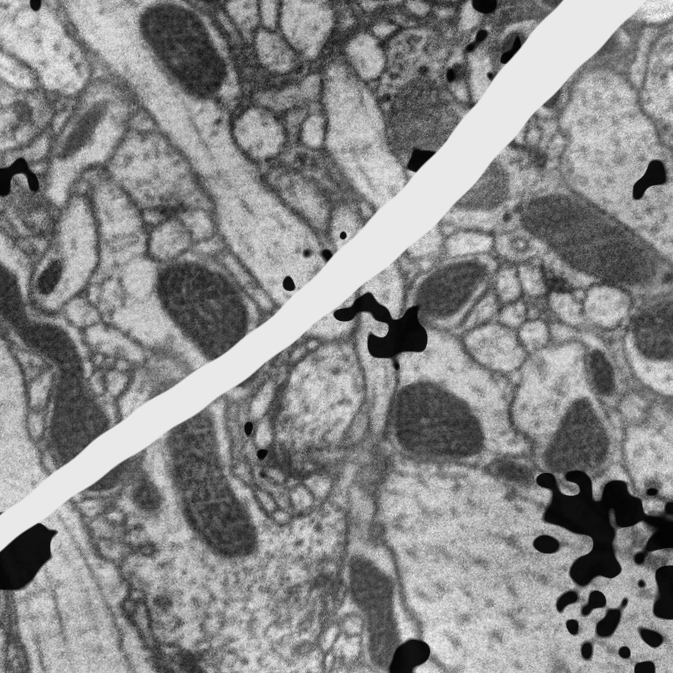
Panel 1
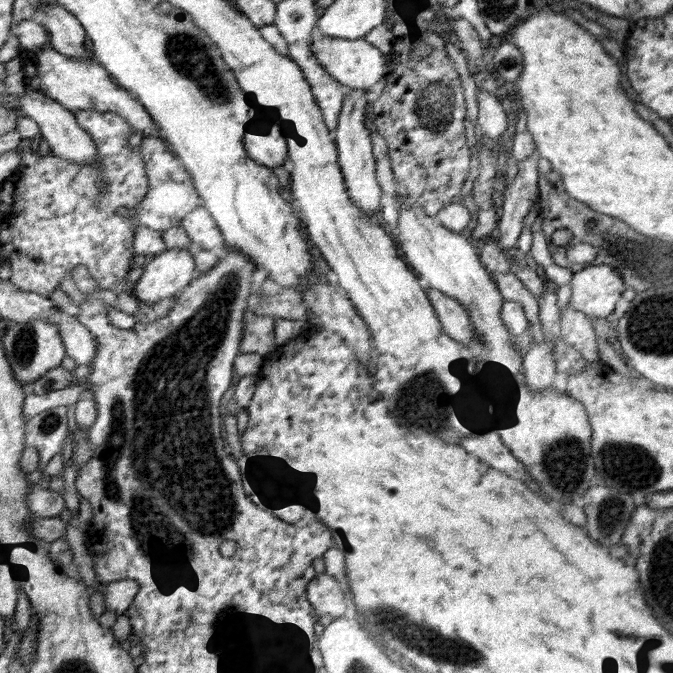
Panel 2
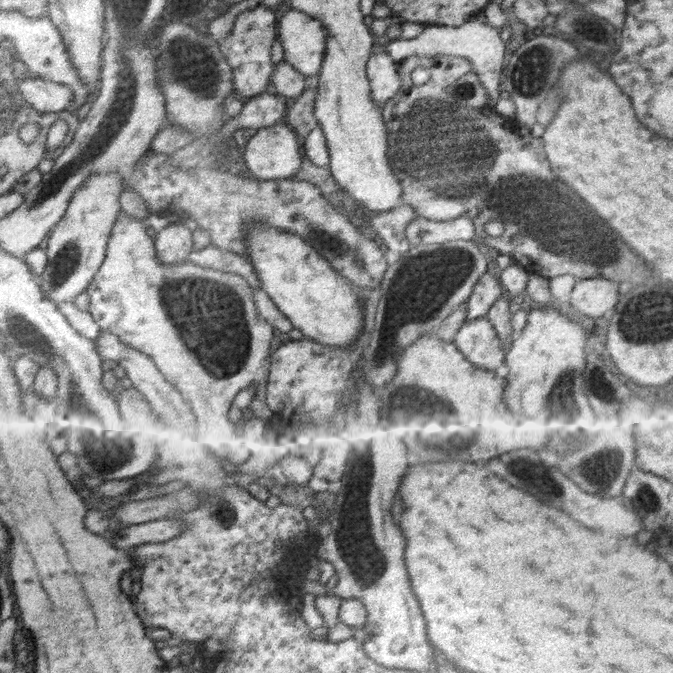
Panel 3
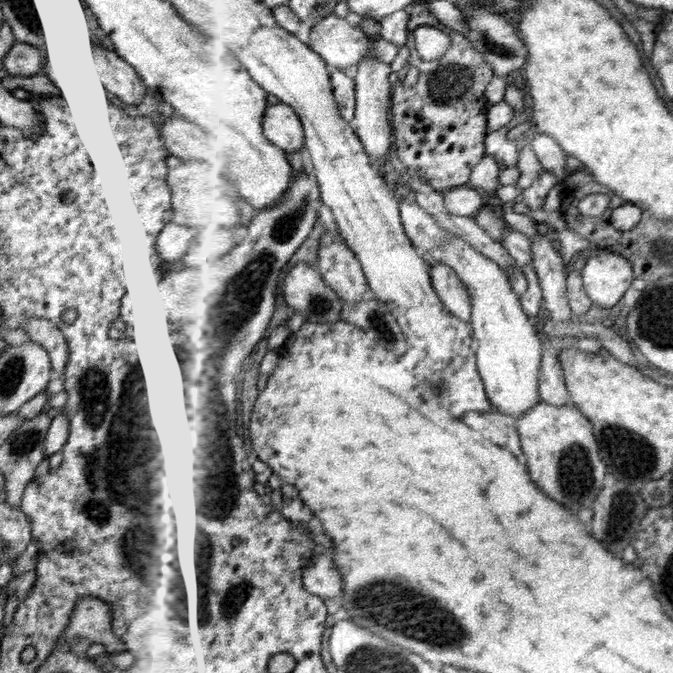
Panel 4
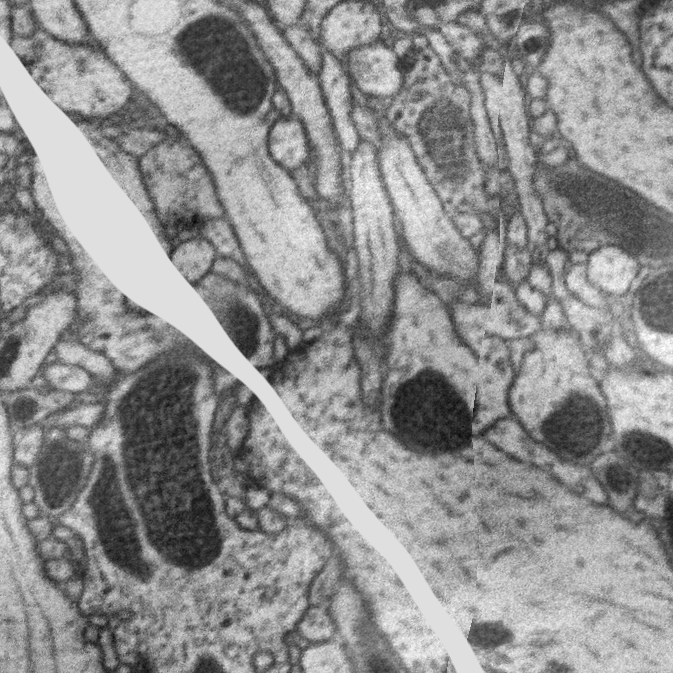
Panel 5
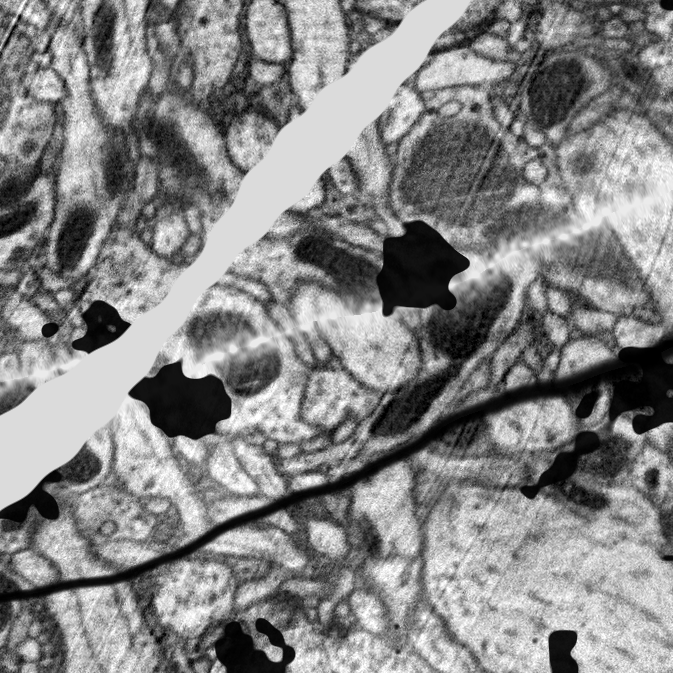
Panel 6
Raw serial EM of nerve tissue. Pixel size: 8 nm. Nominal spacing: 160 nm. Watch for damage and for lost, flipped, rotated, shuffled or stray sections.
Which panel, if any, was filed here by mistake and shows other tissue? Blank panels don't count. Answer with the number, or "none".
none

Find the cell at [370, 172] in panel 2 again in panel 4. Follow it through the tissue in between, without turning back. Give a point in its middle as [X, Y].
[372, 92]

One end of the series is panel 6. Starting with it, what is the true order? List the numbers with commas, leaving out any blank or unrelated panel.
6, 3, 1, 5, 2, 4

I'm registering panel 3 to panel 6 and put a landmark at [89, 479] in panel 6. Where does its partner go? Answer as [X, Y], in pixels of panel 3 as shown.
[60, 445]

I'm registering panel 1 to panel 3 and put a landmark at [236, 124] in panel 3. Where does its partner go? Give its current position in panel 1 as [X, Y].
[227, 106]

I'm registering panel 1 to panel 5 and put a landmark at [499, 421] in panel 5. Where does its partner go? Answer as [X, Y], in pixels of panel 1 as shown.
[496, 448]

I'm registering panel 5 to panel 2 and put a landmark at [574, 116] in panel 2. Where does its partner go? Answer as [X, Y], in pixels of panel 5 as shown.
[587, 95]

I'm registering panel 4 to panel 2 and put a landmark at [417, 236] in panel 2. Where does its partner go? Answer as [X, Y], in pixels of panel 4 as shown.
[429, 225]

